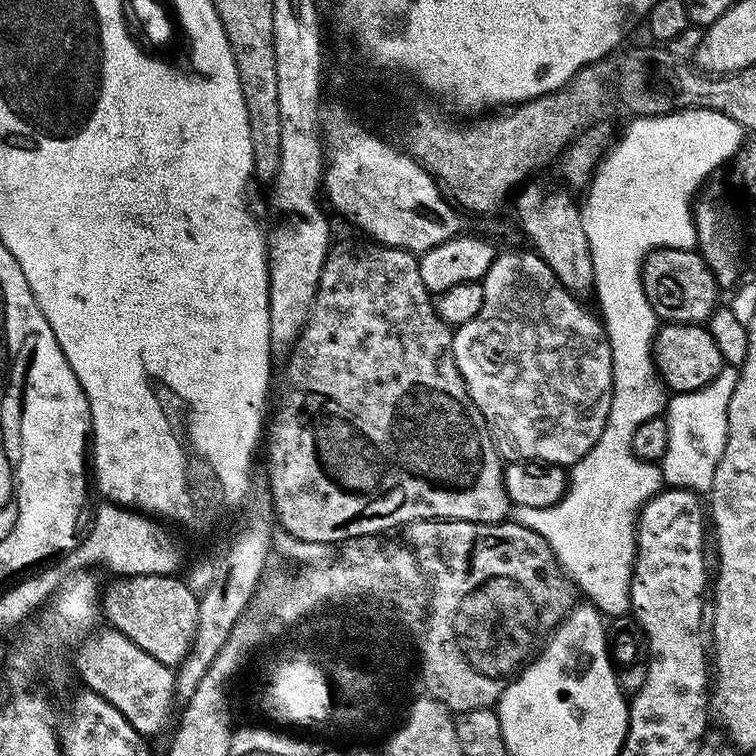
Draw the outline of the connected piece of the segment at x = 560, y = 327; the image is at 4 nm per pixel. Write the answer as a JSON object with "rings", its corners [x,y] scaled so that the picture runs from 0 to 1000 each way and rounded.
{"rings":[[[717,340],[701,349],[706,349],[701,362],[714,370],[709,381],[701,381],[701,399],[638,399],[632,415],[602,435],[598,472],[668,610],[755,616],[791,585],[802,553],[807,553],[810,464],[792,417],[771,407],[734,362],[725,362],[726,352]]]}

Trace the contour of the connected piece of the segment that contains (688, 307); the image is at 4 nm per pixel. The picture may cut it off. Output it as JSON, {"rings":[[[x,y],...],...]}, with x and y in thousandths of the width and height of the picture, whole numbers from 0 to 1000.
{"rings":[[[868,328],[847,353],[847,372],[868,419],[885,429],[930,430],[938,415],[950,406],[947,369],[925,332]]]}

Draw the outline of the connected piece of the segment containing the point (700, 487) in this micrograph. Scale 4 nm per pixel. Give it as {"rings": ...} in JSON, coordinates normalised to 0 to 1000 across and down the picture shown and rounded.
{"rings":[[[960,484],[948,495],[944,505],[917,519],[896,519],[882,530],[884,583],[878,607],[872,610],[880,642],[910,646],[922,653],[935,652],[940,647],[944,622],[950,622],[950,611],[960,590],[963,533],[971,521],[975,496],[972,485]]]}

